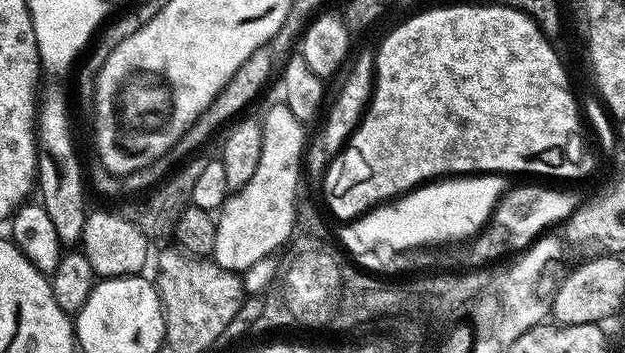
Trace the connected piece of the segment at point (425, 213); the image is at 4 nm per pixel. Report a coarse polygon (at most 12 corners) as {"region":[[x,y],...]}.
{"region":[[500,173],[435,179],[379,205],[405,251],[473,238],[508,188]]}

